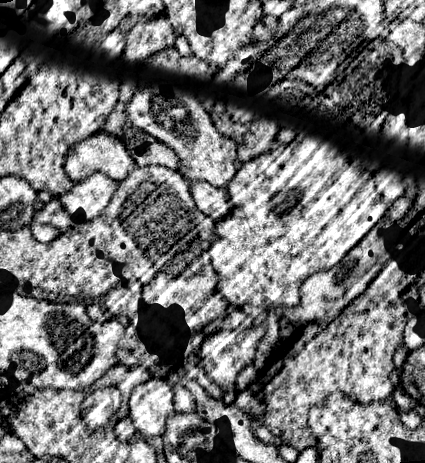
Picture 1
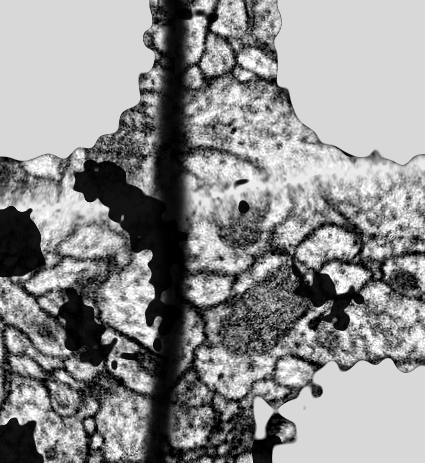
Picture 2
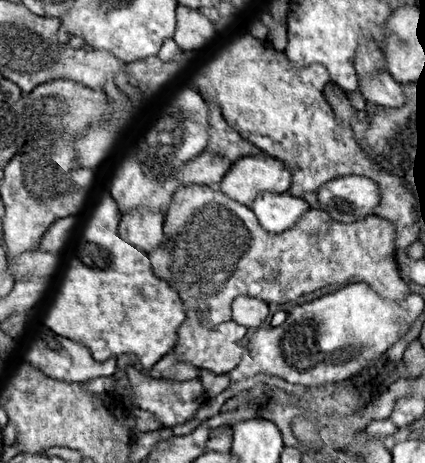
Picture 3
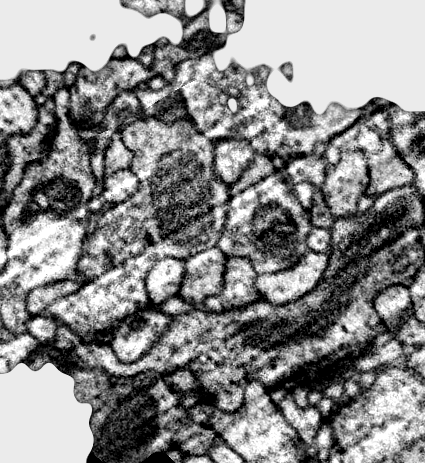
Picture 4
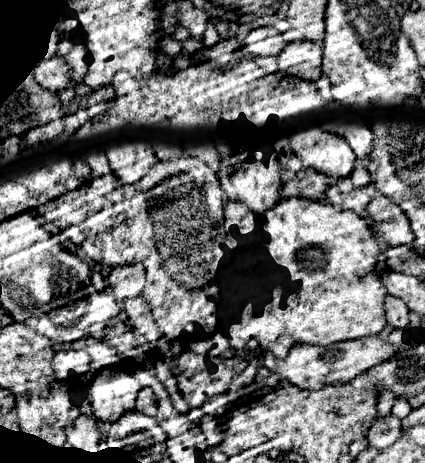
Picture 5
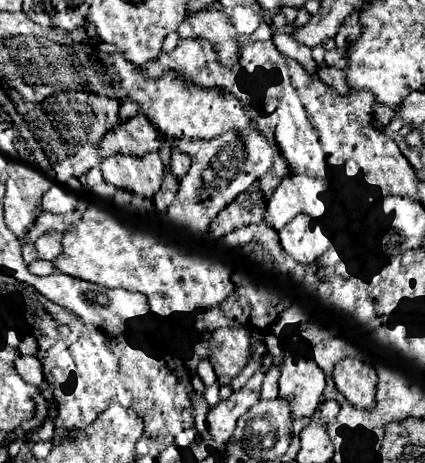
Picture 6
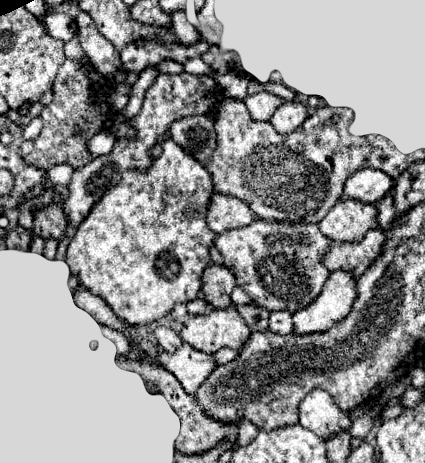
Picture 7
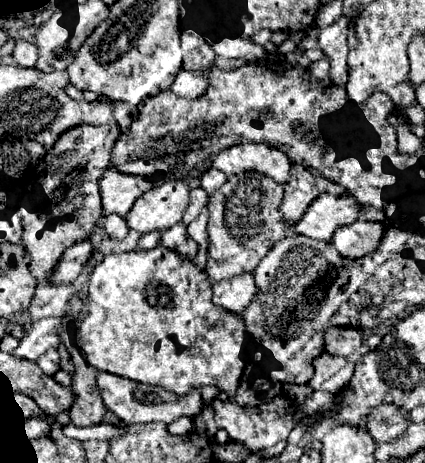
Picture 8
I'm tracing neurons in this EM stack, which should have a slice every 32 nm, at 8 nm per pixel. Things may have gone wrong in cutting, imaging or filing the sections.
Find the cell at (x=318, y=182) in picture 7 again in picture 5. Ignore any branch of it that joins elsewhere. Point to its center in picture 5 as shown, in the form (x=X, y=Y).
(x=174, y=222)

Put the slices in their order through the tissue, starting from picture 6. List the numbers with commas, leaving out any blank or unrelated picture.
6, 1, 5, 3, 2, 8, 4, 7

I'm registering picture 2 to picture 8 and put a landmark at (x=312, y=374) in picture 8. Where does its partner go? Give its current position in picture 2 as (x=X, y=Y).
(x=246, y=394)

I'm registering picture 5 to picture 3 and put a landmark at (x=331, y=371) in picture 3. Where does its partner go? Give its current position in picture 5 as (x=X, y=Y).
(x=33, y=320)

